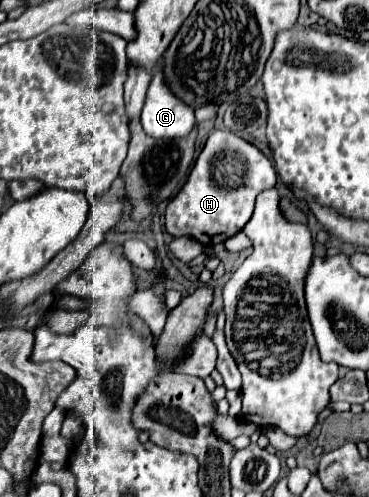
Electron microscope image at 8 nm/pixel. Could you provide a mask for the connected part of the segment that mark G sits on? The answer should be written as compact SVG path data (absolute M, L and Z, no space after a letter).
M159 65L153 71L153 81L147 91L147 101L141 113L141 125L147 135L155 139L179 139L187 137L195 127L193 109L183 105L177 97L171 97L163 89L163 79L159 77Z

